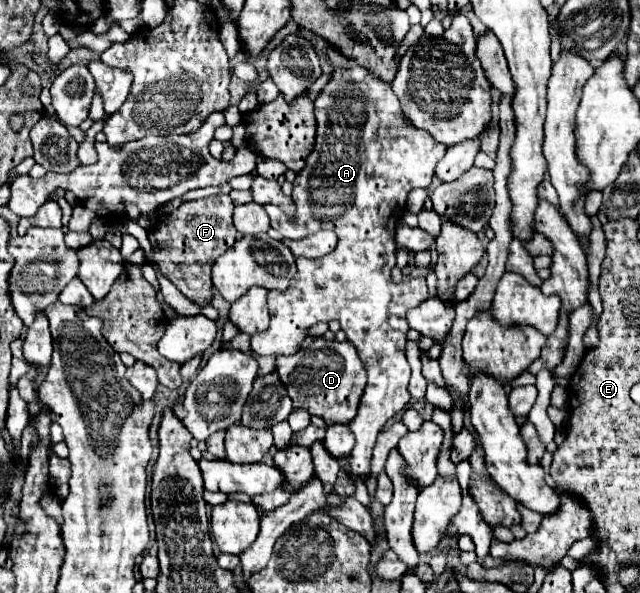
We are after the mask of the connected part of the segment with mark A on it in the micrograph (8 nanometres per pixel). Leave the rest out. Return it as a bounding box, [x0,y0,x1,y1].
[229,66,445,484]

